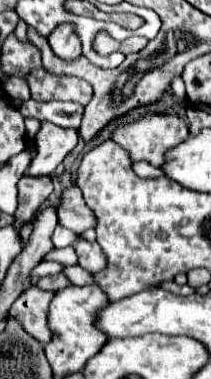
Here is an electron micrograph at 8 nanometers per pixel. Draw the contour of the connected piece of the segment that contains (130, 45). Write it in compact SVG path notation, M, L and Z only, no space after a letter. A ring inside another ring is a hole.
M141 36L127 38L127 40L123 40L123 42L121 42L119 52L123 52L123 54L133 54L133 52L139 52L141 48L145 48L145 44L147 44L147 42L149 42L149 40L145 40L145 38L141 38Z

